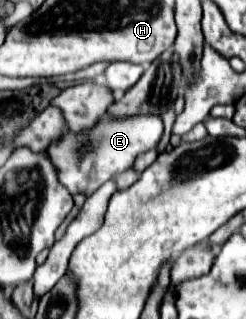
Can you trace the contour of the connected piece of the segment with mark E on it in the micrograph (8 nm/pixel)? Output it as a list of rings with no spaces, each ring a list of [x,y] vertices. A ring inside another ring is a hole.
[[[105,114],[89,130],[73,132],[71,128],[65,128],[61,132],[61,138],[57,138],[57,142],[51,142],[45,152],[57,170],[59,182],[69,190],[69,194],[85,194],[89,198],[103,182],[107,182],[115,174],[129,170],[139,154],[155,148],[161,134],[163,122],[159,116],[139,114],[129,118],[111,118]]]

